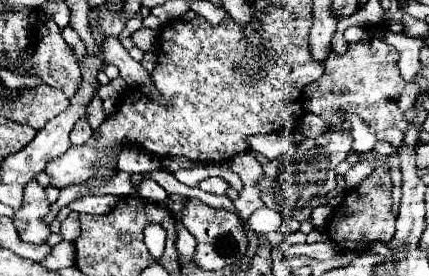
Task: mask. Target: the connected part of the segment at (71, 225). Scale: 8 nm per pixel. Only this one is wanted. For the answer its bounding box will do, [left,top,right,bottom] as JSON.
[59,212,79,242]

